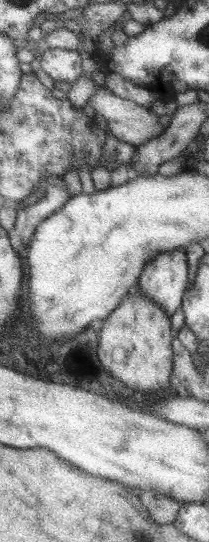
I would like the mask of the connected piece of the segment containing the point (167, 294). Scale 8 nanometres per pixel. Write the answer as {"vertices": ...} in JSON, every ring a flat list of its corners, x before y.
{"vertices":[[185,248,162,252,144,264,134,288,156,302,170,317,181,305,187,289,187,271]]}

